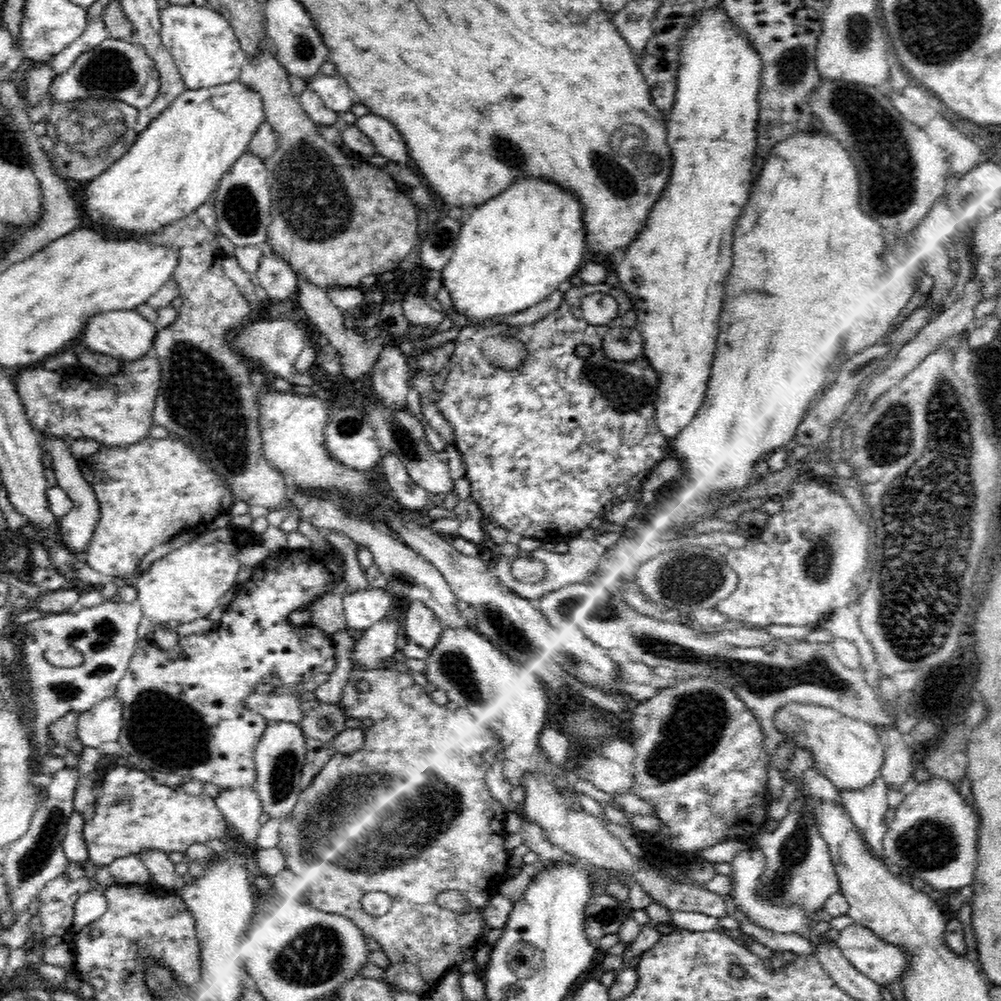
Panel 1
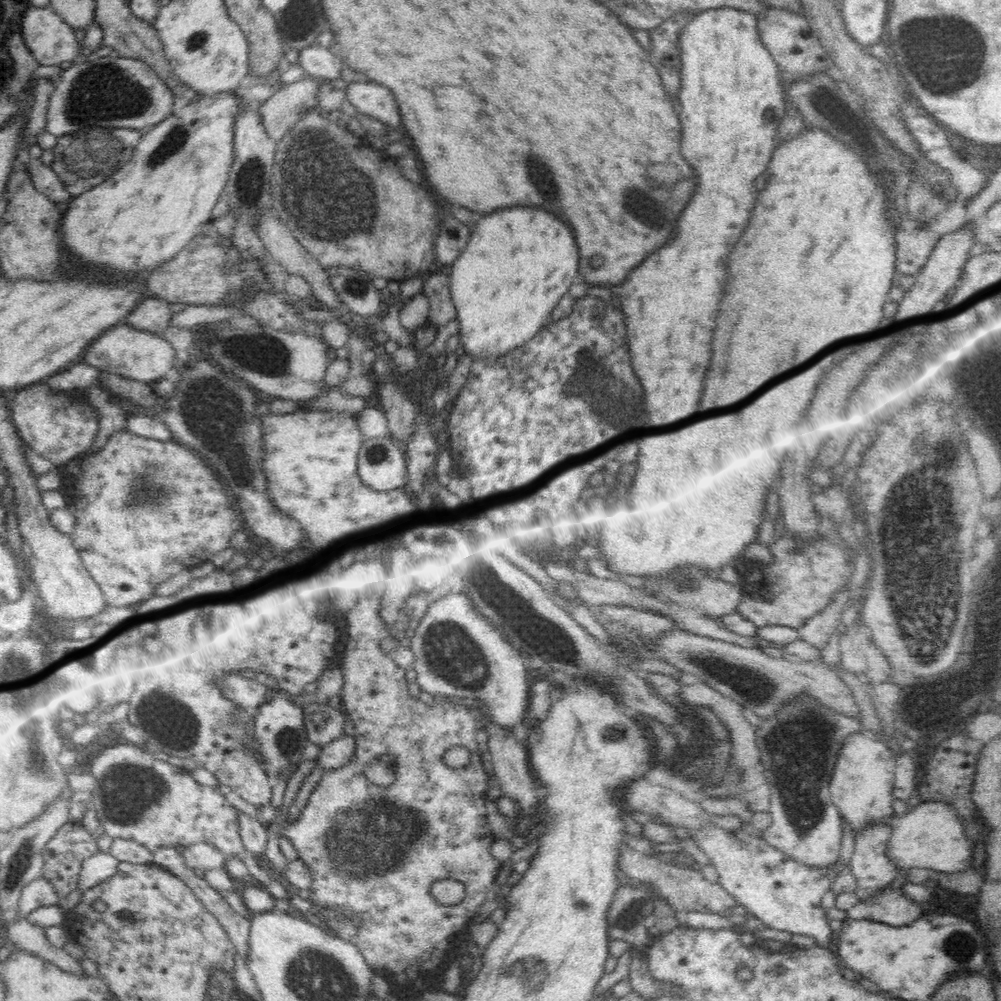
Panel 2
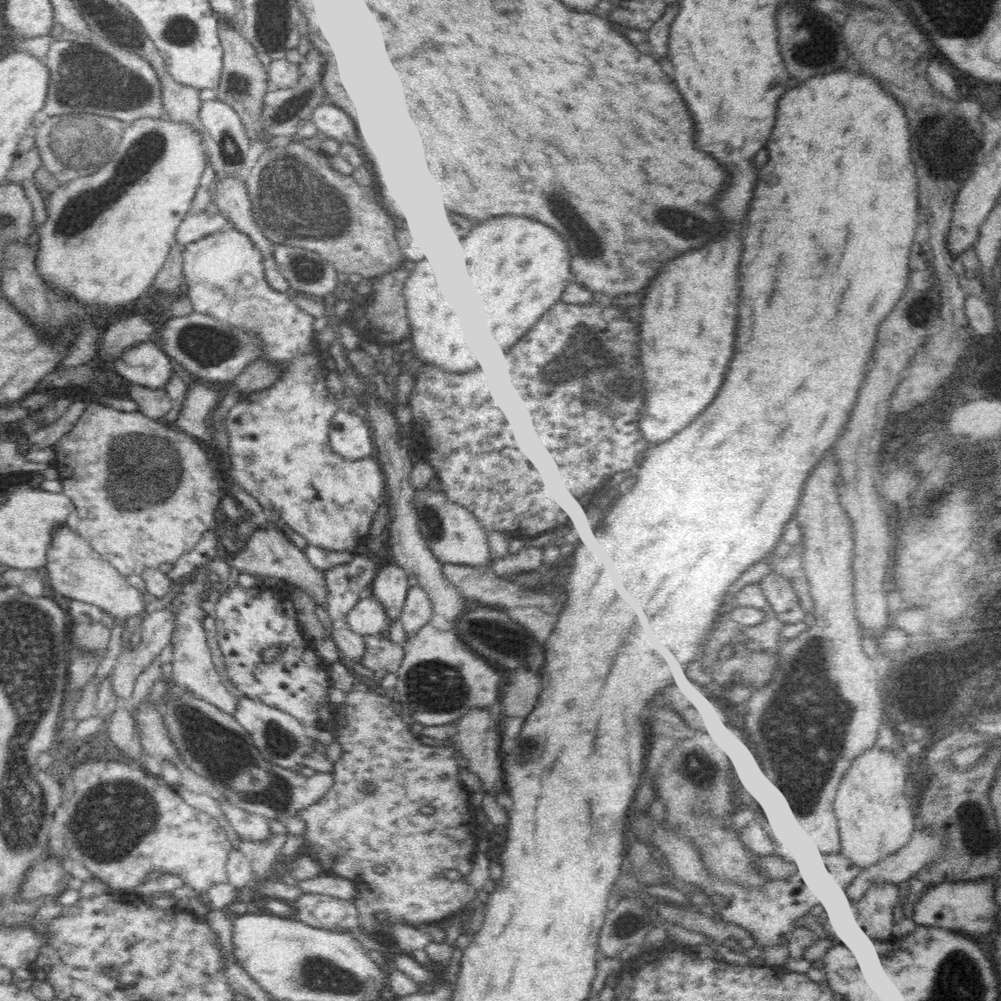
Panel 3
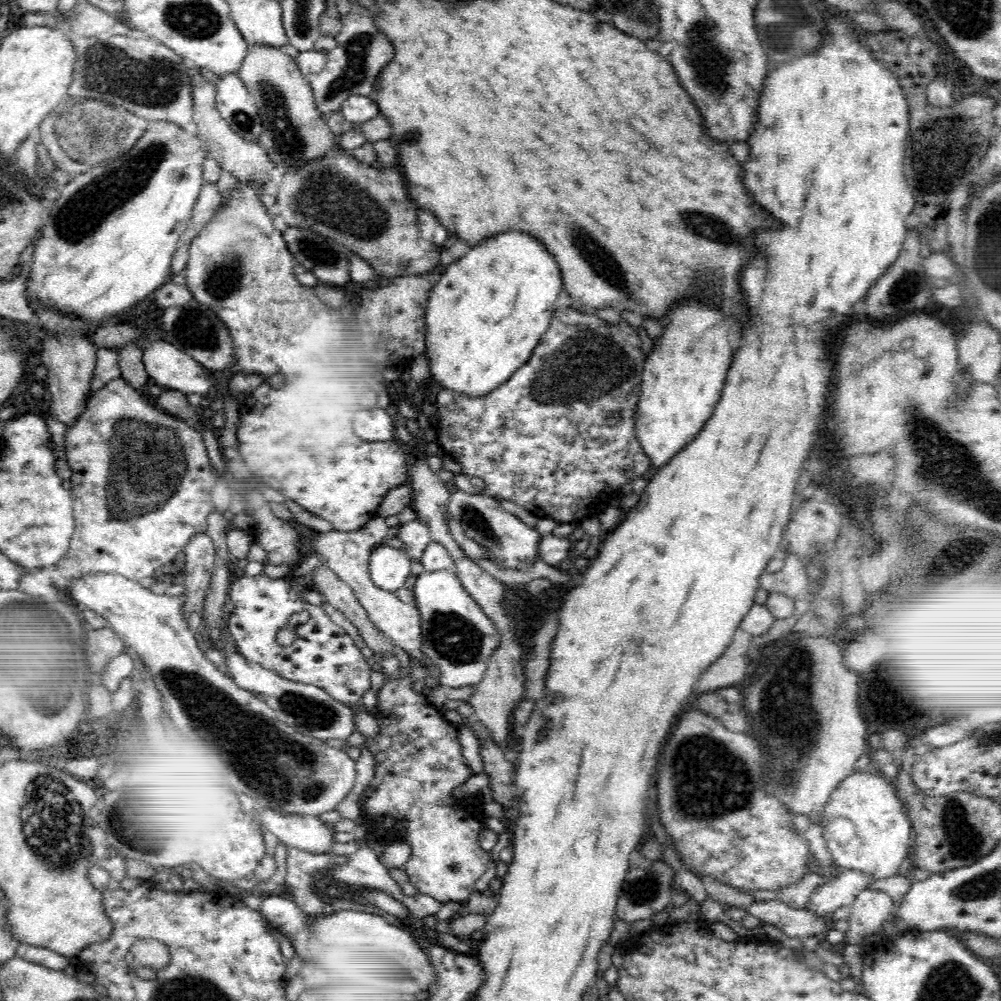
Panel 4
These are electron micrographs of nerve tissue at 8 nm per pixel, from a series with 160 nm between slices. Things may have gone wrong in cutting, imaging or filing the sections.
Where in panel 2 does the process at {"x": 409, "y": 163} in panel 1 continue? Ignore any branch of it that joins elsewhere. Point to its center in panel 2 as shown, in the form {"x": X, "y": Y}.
{"x": 371, "y": 99}

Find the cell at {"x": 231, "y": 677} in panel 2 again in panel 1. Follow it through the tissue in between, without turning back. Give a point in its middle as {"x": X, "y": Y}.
{"x": 273, "y": 707}

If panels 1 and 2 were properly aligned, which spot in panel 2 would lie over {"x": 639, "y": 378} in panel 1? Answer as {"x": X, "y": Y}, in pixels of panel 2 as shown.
{"x": 630, "y": 388}

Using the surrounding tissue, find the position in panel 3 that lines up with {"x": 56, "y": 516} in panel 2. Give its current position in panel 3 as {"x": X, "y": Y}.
{"x": 58, "y": 496}

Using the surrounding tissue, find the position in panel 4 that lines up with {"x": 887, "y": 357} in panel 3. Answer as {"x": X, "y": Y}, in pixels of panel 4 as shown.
{"x": 864, "y": 352}

